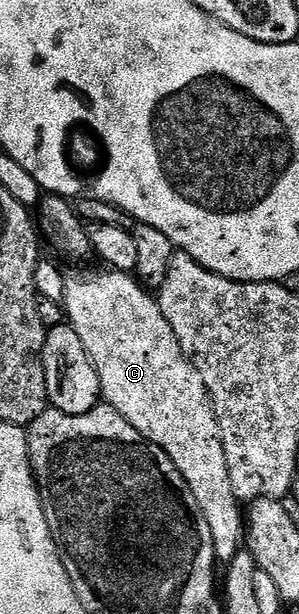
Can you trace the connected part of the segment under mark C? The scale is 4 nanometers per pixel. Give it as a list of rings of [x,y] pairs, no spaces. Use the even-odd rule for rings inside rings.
[[[111,270],[100,271],[104,272],[96,272],[93,276],[80,276],[77,280],[69,279],[64,285],[63,306],[67,323],[71,324],[73,330],[78,334],[78,338],[82,338],[82,346],[86,346],[86,354],[90,354],[90,362],[94,362],[94,370],[98,370],[100,395],[103,403],[108,404],[114,410],[118,410],[118,414],[122,414],[122,418],[126,418],[126,422],[130,422],[130,426],[134,426],[134,430],[138,430],[138,434],[142,434],[142,438],[154,442],[156,447],[161,448],[168,455],[170,462],[174,462],[174,466],[178,466],[182,478],[186,478],[186,486],[190,486],[194,498],[198,498],[198,506],[202,510],[202,514],[206,514],[206,523],[210,526],[210,536],[214,538],[217,561],[227,562],[233,560],[237,552],[241,551],[242,541],[246,536],[246,520],[242,515],[241,501],[237,500],[236,491],[230,482],[230,470],[226,466],[226,450],[222,442],[222,430],[218,426],[218,418],[210,394],[206,390],[206,382],[202,382],[202,374],[198,374],[198,370],[193,366],[192,361],[185,356],[182,346],[170,326],[170,322],[166,322],[166,318],[162,314],[157,297],[145,288],[136,279],[135,275]]]

